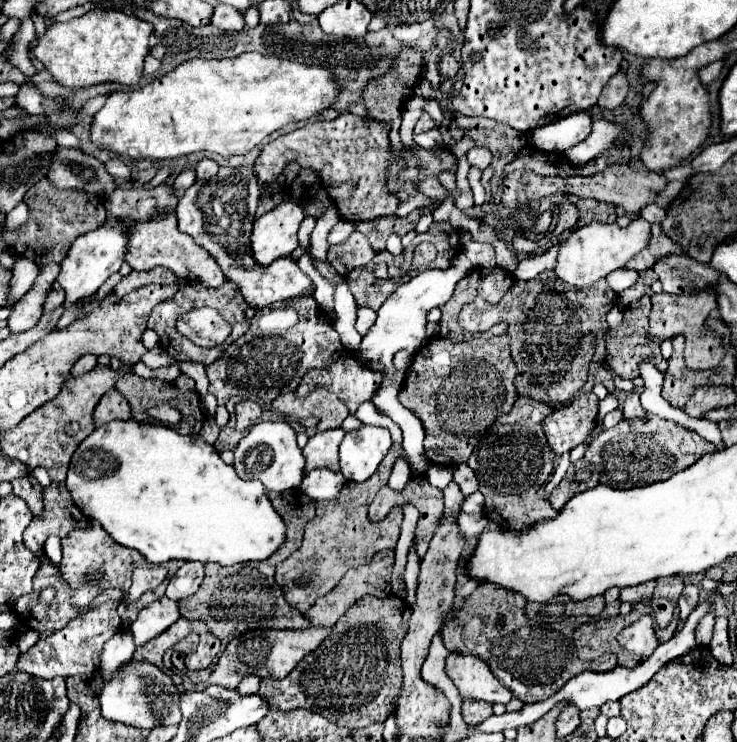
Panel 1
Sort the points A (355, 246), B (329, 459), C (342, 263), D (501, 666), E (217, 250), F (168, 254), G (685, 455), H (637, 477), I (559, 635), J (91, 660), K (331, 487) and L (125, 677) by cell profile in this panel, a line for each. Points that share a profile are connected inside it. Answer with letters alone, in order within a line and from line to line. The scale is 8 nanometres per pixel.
A C
B
D I
E
F
G H
J
K
L

